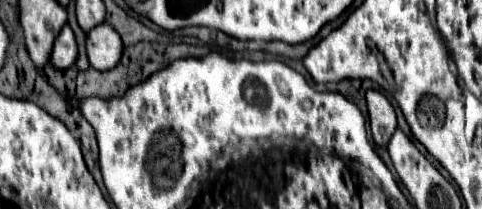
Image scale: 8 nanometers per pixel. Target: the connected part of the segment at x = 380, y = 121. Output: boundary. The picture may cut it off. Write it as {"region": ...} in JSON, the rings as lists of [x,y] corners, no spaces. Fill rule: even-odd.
{"region":[[[367,91],[367,107],[369,107],[369,121],[371,121],[371,133],[373,141],[379,147],[387,147],[393,131],[397,129],[397,117],[391,103],[379,93],[379,91]],[[379,129],[385,129],[381,135]]]}

